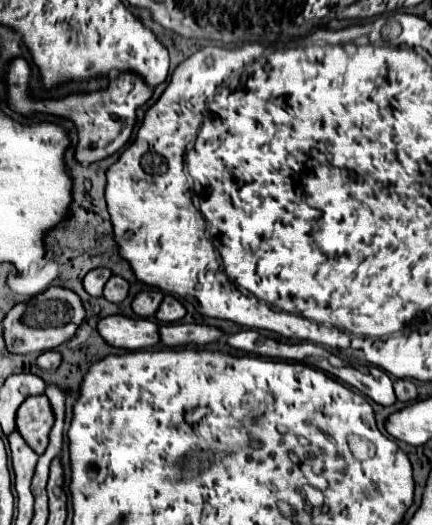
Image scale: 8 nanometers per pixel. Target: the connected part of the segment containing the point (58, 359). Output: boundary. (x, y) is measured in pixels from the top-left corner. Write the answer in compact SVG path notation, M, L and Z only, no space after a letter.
M46 351L46 353L42 353L40 357L38 357L38 365L42 367L42 369L56 369L56 367L60 367L60 363L62 363L62 353L58 353L58 351Z

